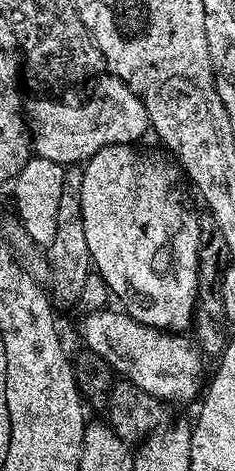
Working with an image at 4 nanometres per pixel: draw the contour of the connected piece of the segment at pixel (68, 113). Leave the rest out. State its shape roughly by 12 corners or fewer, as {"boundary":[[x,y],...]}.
{"boundary":[[102,73],[83,103],[31,109],[37,158],[82,165],[151,130],[146,106]]}

